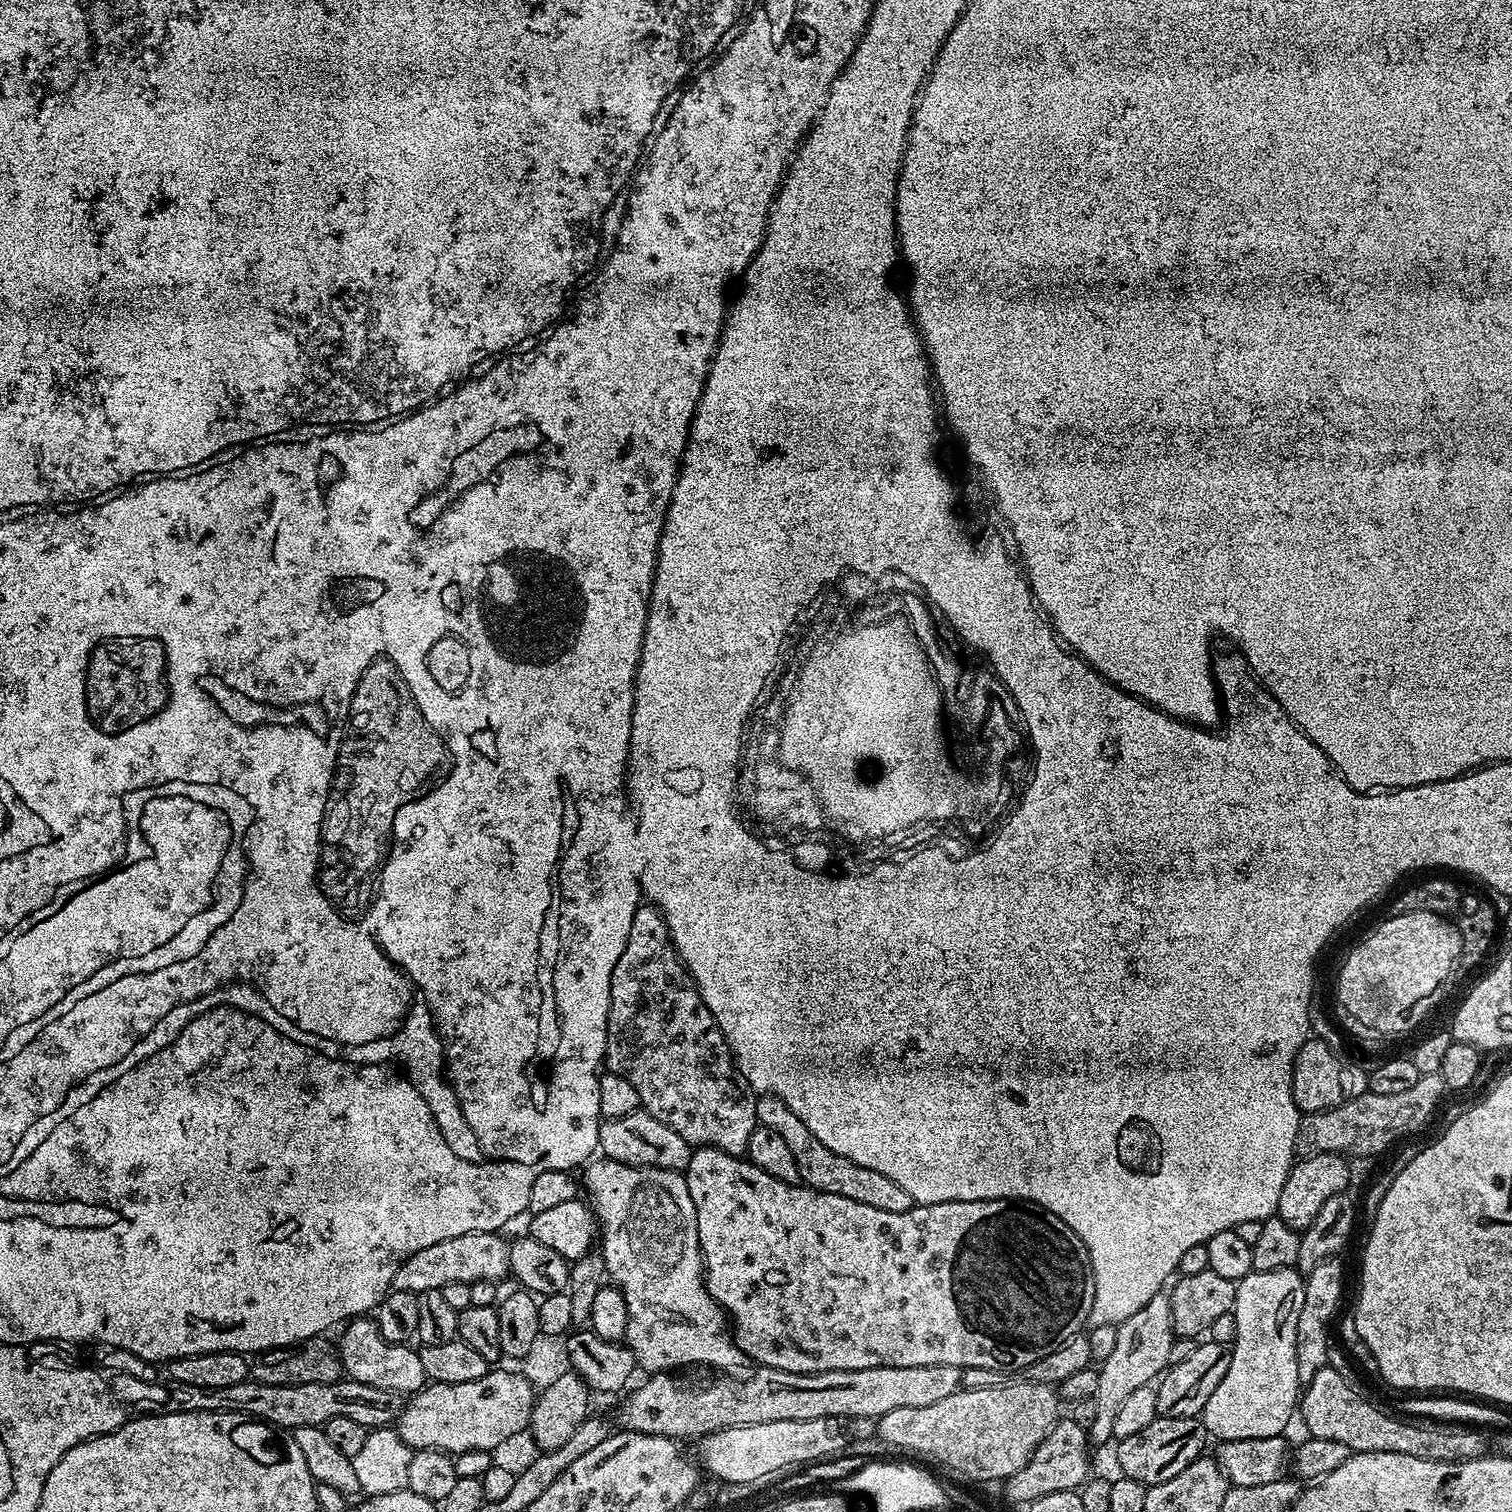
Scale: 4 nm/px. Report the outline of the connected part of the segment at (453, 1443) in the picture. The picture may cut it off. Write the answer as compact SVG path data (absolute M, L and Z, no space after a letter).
M490 1370L474 1382L433 1384L420 1389L403 1405L398 1417L402 1443L413 1450L435 1448L437 1452L459 1454L466 1450L491 1452L504 1439L514 1439L528 1427L534 1387L519 1371Z

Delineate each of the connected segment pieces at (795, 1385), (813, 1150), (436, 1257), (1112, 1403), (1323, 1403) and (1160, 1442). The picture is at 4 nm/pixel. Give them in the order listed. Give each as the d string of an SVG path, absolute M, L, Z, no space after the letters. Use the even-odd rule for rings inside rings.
M763 1366L755 1369L757 1372L753 1376L748 1376L745 1380L740 1380L735 1384L732 1380L712 1380L709 1384L700 1384L697 1388L691 1388L688 1384L679 1384L675 1380L675 1375L668 1372L657 1372L649 1375L648 1380L644 1380L640 1384L640 1388L633 1387L631 1391L623 1397L624 1401L620 1404L620 1424L619 1427L625 1432L641 1432L642 1434L650 1434L651 1436L668 1436L677 1442L684 1442L687 1436L699 1438L717 1432L718 1430L726 1430L734 1426L754 1426L762 1422L798 1422L799 1420L824 1420L827 1416L866 1416L869 1418L879 1418L890 1414L890 1410L899 1410L901 1406L930 1406L933 1402L938 1402L942 1398L950 1398L950 1394L961 1391L962 1388L962 1372L961 1369L954 1366L898 1366L891 1368L890 1366L882 1366L881 1368L871 1368L870 1370L838 1370L837 1372L811 1372L810 1374L802 1374L801 1372L783 1372L777 1368L765 1368Z
M764 1094L757 1099L756 1119L763 1127L774 1130L774 1134L785 1140L798 1166L800 1179L807 1187L817 1188L826 1194L842 1194L842 1198L854 1198L854 1202L866 1202L866 1206L874 1206L878 1210L905 1212L914 1207L910 1194L906 1194L898 1182L886 1178L886 1174L878 1174L878 1170L866 1170L866 1166L858 1166L850 1158L842 1158L842 1154L826 1150L826 1146L822 1146L822 1142L810 1134L806 1122L802 1122L802 1118L798 1118L798 1114L794 1114L794 1110L790 1110L786 1102L776 1096Z
M475 1232L474 1234L462 1234L458 1238L446 1238L446 1242L434 1242L434 1246L425 1246L418 1250L418 1254L410 1254L398 1266L398 1270L392 1279L392 1288L398 1292L421 1293L426 1290L440 1290L442 1286L450 1286L450 1282L462 1282L473 1284L479 1280L503 1281L503 1276L509 1275L508 1271L508 1246L509 1241L503 1240L503 1235L495 1232Z
M1157 1294L1138 1310L1138 1314L1130 1314L1126 1322L1118 1325L1118 1338L1110 1358L1106 1358L1098 1368L1098 1390L1094 1390L1092 1401L1096 1407L1094 1422L1086 1430L1089 1441L1093 1445L1104 1444L1113 1439L1114 1418L1118 1410L1126 1403L1126 1397L1143 1386L1152 1384L1169 1367L1172 1356L1172 1315L1168 1296Z
M1329 1366L1318 1370L1298 1401L1298 1416L1304 1419L1304 1428L1308 1431L1305 1433L1311 1438L1342 1442L1350 1446L1353 1454L1393 1452L1410 1454L1410 1458L1422 1458L1426 1462L1458 1462L1489 1455L1490 1440L1480 1433L1483 1431L1479 1427L1454 1421L1387 1416L1356 1388Z
M1157 1416L1146 1430L1138 1430L1138 1434L1130 1434L1130 1438L1119 1441L1116 1448L1116 1464L1123 1475L1139 1484L1150 1485L1167 1482L1181 1470L1186 1470L1190 1462L1194 1462L1205 1451L1204 1443L1210 1437L1203 1423L1196 1418L1166 1418Z

